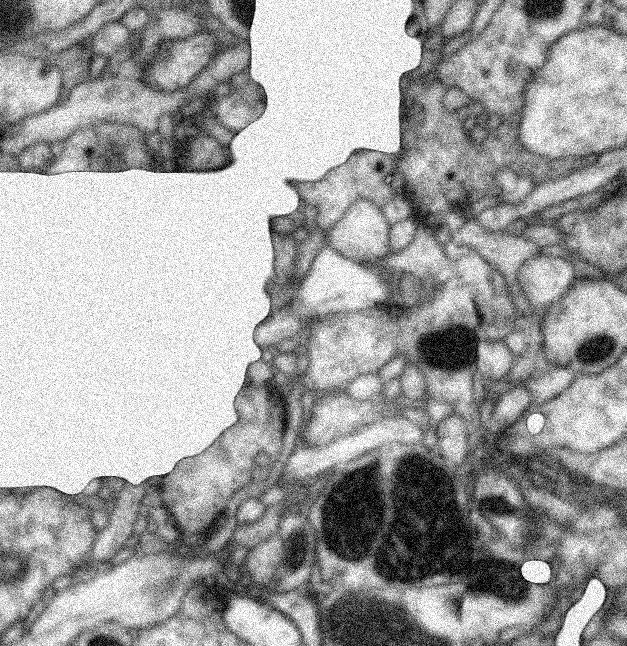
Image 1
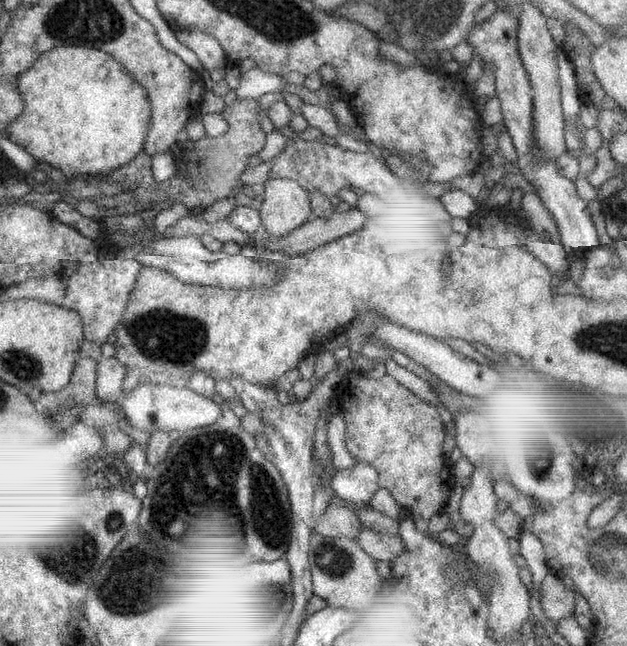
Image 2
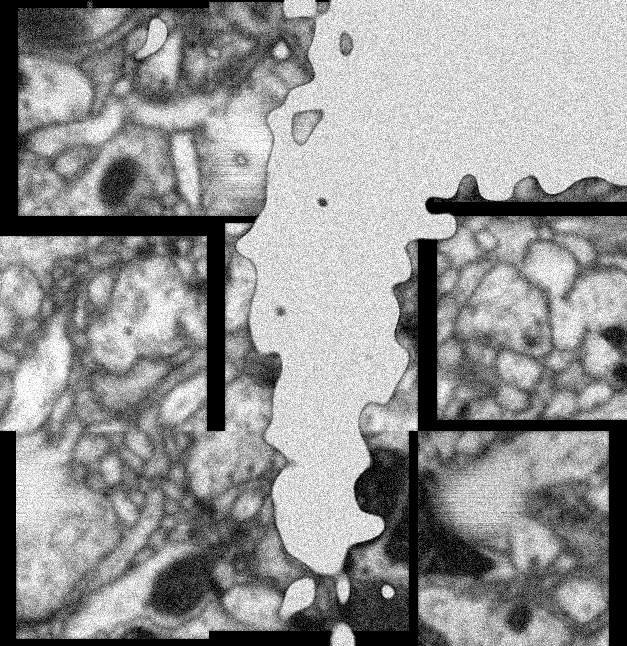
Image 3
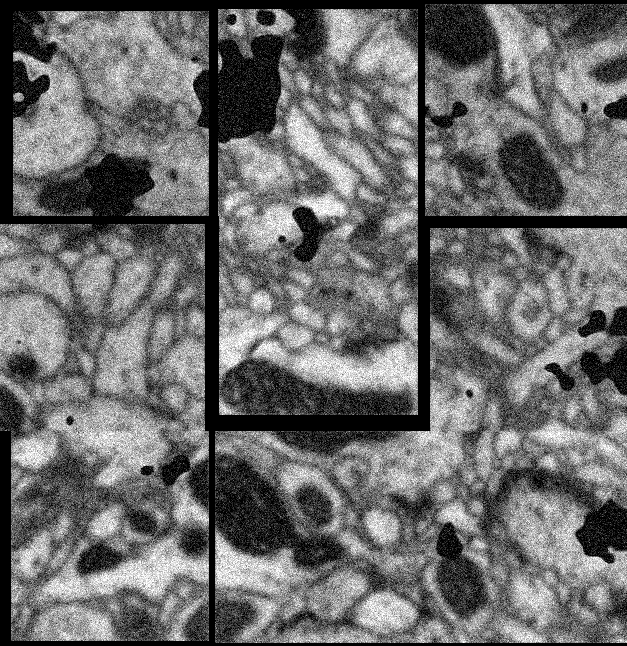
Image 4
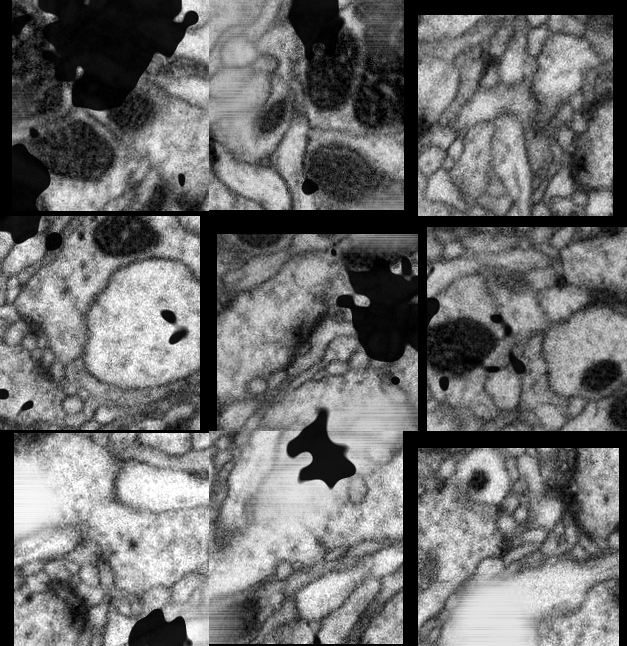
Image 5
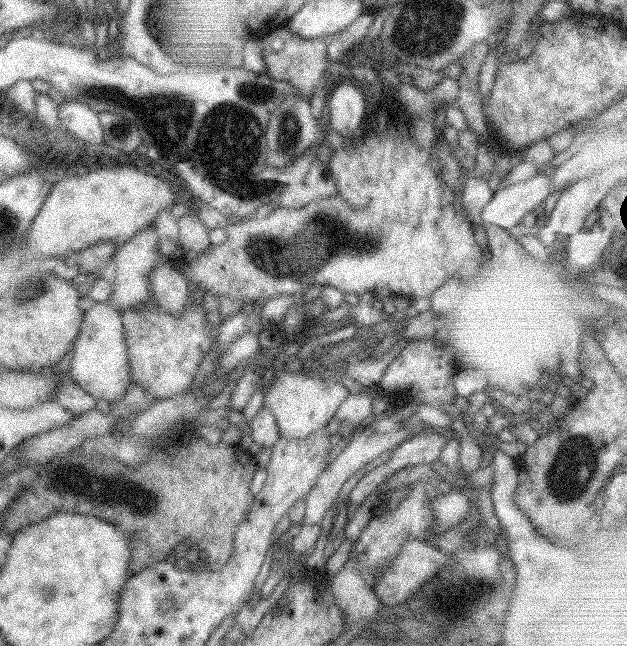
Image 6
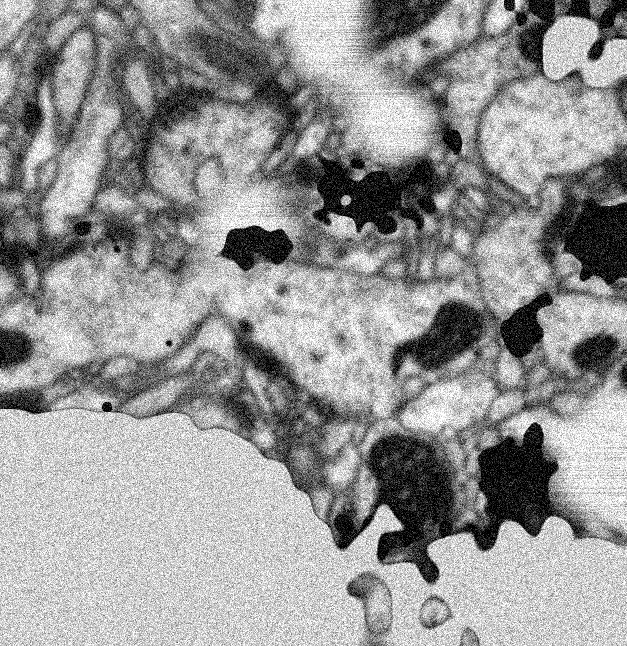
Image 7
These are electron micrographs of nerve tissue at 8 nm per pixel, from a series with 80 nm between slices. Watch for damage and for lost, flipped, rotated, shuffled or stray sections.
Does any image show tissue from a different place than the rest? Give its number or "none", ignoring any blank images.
none

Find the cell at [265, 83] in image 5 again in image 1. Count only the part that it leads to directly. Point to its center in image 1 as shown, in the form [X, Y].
[263, 562]

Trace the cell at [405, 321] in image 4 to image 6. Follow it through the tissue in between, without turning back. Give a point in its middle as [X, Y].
[448, 296]

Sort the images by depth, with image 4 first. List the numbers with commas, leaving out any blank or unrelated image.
4, 6, 3, 1, 5, 2, 7

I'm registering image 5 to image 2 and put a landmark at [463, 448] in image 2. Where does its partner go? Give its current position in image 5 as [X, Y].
[553, 464]

